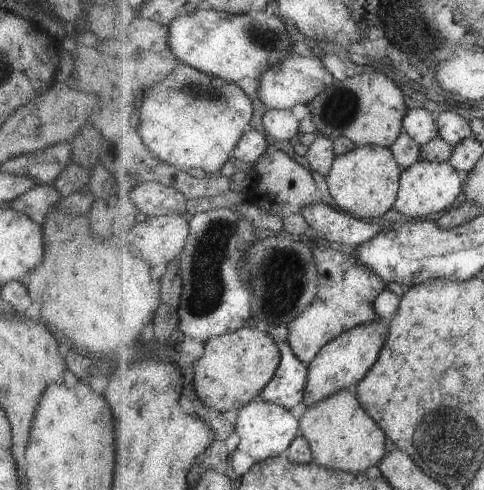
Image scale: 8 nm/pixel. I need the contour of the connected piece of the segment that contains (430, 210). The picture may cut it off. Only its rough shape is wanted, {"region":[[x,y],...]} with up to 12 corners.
{"region":[[439,137],[403,172],[395,209],[426,218],[465,192],[449,163],[455,146]]}

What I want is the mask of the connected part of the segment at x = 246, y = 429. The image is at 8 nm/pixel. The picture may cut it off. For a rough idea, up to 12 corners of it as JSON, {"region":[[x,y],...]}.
{"region":[[261,397],[239,409],[242,450],[257,462],[302,435],[291,409]]}

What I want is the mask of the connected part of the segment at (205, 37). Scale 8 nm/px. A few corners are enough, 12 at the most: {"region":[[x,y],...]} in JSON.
{"region":[[178,16],[170,45],[270,109],[309,106],[334,76],[294,53],[284,18]]}

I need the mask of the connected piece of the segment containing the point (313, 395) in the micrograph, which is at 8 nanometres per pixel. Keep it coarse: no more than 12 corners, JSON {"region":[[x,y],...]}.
{"region":[[378,316],[344,332],[310,365],[307,406],[356,389],[388,340]]}

